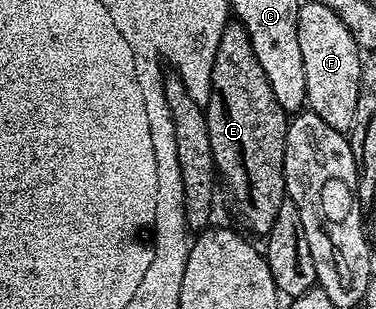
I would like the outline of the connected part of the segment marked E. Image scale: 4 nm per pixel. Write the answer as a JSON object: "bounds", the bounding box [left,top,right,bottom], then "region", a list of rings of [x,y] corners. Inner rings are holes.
{"bounds":[205,21,289,237],"region":[[[236,21],[226,23],[219,40],[218,52],[215,53],[214,68],[211,69],[212,94],[207,102],[205,120],[211,137],[211,153],[213,165],[222,184],[229,186],[237,207],[241,210],[241,219],[261,237],[268,236],[275,225],[275,213],[279,213],[279,205],[287,198],[285,194],[285,138],[289,128],[287,113],[275,101],[275,93],[271,93],[271,85],[267,81],[267,73],[263,73],[263,65],[259,65],[259,57],[255,57],[255,49],[251,49],[249,34],[245,26]]]}

